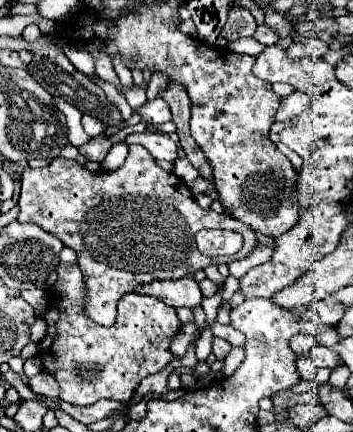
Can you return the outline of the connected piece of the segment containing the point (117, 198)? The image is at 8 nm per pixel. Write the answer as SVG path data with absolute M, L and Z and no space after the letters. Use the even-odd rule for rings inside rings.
M140 144L130 146L124 166L114 172L90 172L76 160L66 158L54 158L44 168L24 168L18 208L20 222L32 222L52 232L64 246L76 250L88 288L86 312L104 326L114 324L116 304L124 294L156 280L192 276L210 264L242 260L258 244L254 230L240 220L214 210L202 210L188 186L178 176L162 170ZM204 228L236 230L244 236L244 246L234 256L202 256L194 236Z

